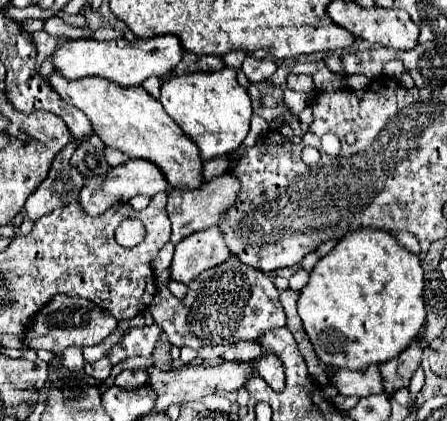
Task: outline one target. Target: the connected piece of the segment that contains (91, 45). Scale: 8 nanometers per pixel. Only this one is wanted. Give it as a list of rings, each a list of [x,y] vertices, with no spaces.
[[[173,34],[149,38],[149,40],[125,40],[115,38],[107,42],[95,42],[95,40],[67,40],[53,52],[53,64],[55,70],[59,70],[67,80],[79,80],[85,76],[103,76],[107,80],[113,80],[121,86],[139,86],[145,78],[157,76],[165,78],[169,76],[175,66],[181,62],[185,54],[185,48],[181,46],[179,38]]]

